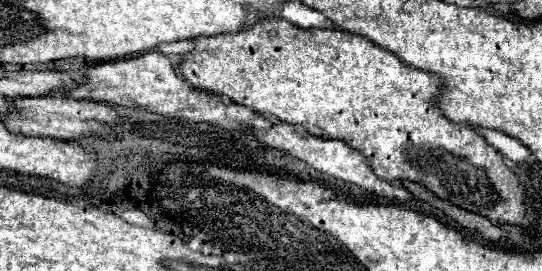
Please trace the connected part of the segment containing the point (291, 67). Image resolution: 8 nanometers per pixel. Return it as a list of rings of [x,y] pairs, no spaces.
[[[262,16],[254,26],[246,28],[246,30],[240,30],[240,32],[230,32],[230,34],[219,34],[212,37],[198,37],[193,39],[195,42],[195,48],[188,52],[182,62],[180,62],[180,72],[182,76],[186,74],[186,78],[202,88],[202,90],[210,90],[214,94],[222,94],[222,96],[228,96],[232,102],[236,104],[242,104],[242,106],[248,106],[252,108],[254,112],[262,114],[264,118],[278,118],[282,122],[290,122],[290,124],[300,124],[304,126],[310,134],[318,136],[318,138],[336,138],[336,140],[342,140],[346,144],[350,144],[354,150],[358,150],[366,160],[368,164],[372,166],[374,174],[382,180],[412,180],[412,182],[418,182],[422,186],[426,186],[428,190],[432,190],[438,198],[444,198],[444,200],[450,200],[452,204],[464,208],[464,210],[470,210],[470,212],[476,212],[480,216],[486,216],[490,220],[500,220],[500,222],[510,222],[510,224],[518,224],[524,216],[524,186],[518,182],[518,178],[514,176],[512,170],[508,170],[504,166],[504,158],[498,150],[494,150],[482,136],[476,134],[476,130],[472,130],[470,126],[464,126],[464,124],[454,124],[450,122],[436,106],[434,98],[438,96],[438,78],[428,74],[428,72],[422,72],[422,70],[414,70],[410,66],[406,66],[404,62],[400,62],[394,54],[390,54],[388,50],[382,50],[378,48],[376,44],[372,44],[368,38],[364,36],[358,36],[358,34],[350,34],[350,32],[342,32],[342,30],[326,30],[326,28],[310,28],[310,30],[304,30],[304,28],[298,28],[294,24],[290,24],[288,20],[284,18],[278,18],[278,16]]]

